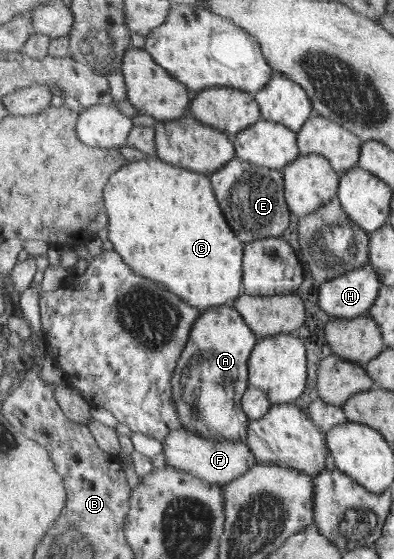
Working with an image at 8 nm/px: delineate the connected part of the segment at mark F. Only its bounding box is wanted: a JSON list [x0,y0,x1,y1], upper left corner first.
[162,427,258,484]

